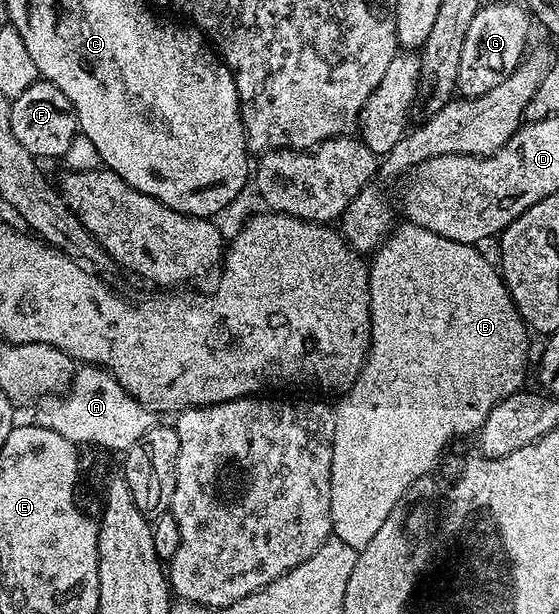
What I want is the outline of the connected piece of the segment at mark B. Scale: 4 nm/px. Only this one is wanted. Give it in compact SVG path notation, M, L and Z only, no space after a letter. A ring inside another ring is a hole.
M405 222L404 227L397 226L388 238L376 248L370 259L368 269L368 288L370 289L370 325L372 341L368 344L368 359L364 363L360 376L354 381L349 391L343 392L335 404L336 428L332 442L332 460L330 461L330 517L332 518L332 535L346 541L359 553L363 547L370 545L378 529L399 507L404 494L435 465L440 459L447 443L460 439L463 435L475 436L487 419L487 415L504 398L521 390L525 386L524 374L528 371L528 343L530 337L521 330L521 318L517 318L515 306L508 292L508 286L486 256L480 252L479 246L470 243L450 241L446 237L438 237L438 233L430 233L430 229L422 229L418 225Z

